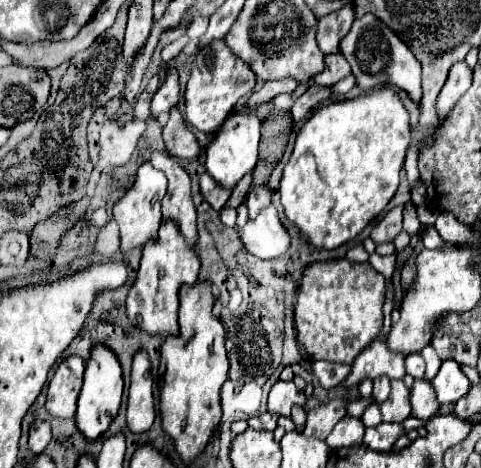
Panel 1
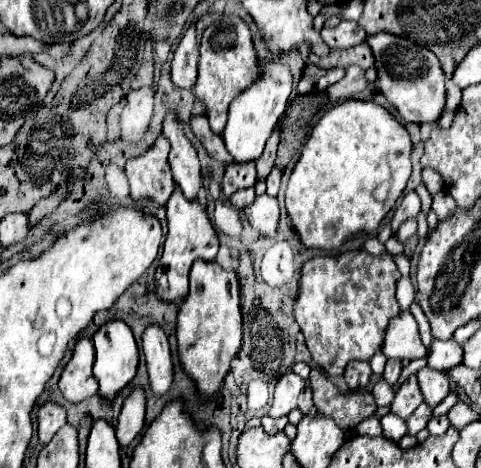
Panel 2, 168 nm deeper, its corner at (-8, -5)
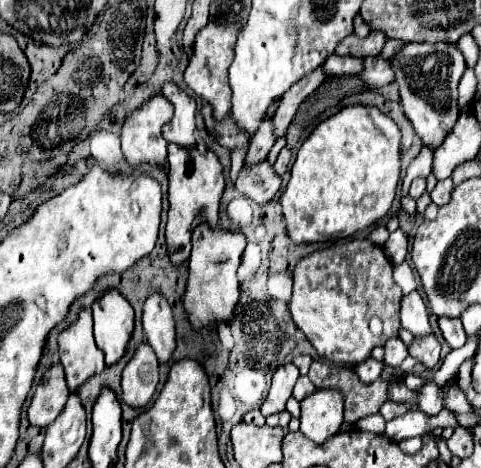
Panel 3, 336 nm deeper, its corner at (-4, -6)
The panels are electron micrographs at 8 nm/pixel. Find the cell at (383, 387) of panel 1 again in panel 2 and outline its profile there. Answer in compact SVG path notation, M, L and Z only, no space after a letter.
M388 359L386 369L384 369L384 379L394 385L400 377L400 371L402 371L402 361L400 359Z

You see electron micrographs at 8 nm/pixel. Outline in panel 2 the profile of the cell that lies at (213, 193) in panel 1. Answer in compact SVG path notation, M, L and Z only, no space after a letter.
M254 161L226 165L226 173L222 181L222 191L226 193L226 197L230 197L240 187L254 187L254 183L256 183L256 163Z

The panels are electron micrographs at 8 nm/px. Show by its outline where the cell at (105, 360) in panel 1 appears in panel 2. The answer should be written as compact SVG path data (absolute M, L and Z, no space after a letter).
M112 319L108 323L104 323L92 337L94 347L96 347L96 363L94 363L94 373L96 379L100 383L98 393L106 399L112 399L122 387L126 387L132 377L136 375L136 367L138 367L138 347L132 335L132 329L120 321L120 319Z

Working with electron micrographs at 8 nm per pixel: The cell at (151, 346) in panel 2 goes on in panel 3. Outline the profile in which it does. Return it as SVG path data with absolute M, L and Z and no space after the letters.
M152 294L144 304L144 316L142 316L142 328L144 338L150 344L150 348L156 352L156 358L160 364L166 364L174 352L174 318L170 304L160 296Z

